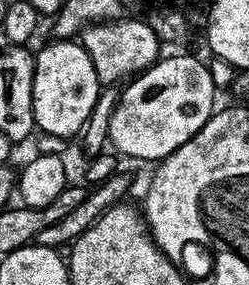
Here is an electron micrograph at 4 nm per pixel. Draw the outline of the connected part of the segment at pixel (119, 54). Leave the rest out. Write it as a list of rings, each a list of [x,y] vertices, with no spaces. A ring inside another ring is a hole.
[[[126,16],[117,22],[94,22],[81,31],[79,41],[85,47],[87,56],[91,56],[91,64],[95,64],[95,76],[102,87],[121,84],[142,74],[163,54],[163,45],[149,27],[148,21],[141,19],[140,22],[132,16]]]

